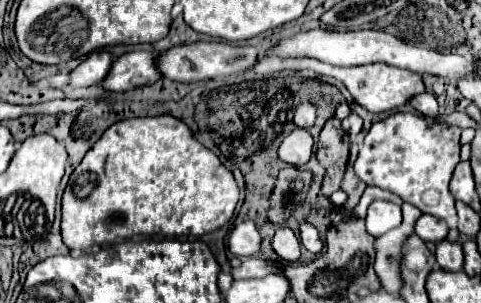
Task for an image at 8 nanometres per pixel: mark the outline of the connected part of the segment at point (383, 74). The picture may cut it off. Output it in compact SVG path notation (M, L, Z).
M260 58L254 66L252 66L254 72L278 72L278 70L312 70L312 72L318 72L322 76L330 76L330 78L336 78L340 80L348 92L352 94L352 98L366 110L370 112L388 112L388 110L396 110L404 104L408 104L408 100L414 96L414 94L420 94L424 92L424 82L422 82L422 76L416 74L416 72L410 72L410 70L402 70L402 68L396 68L396 66L388 66L388 64L364 64L364 66L352 66L352 68L340 68L340 66L330 66L330 64L324 64L320 60L296 60L296 58L288 58L288 60L280 60L280 58Z

